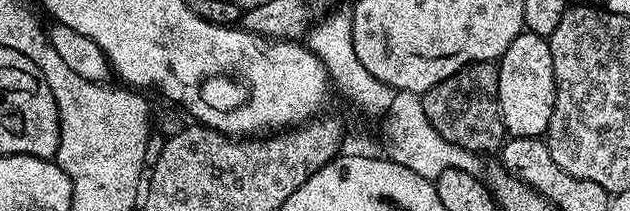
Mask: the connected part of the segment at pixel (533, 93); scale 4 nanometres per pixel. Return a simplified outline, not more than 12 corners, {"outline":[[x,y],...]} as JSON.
{"outline":[[527,30],[498,65],[509,137],[543,137],[556,105],[547,39]]}

